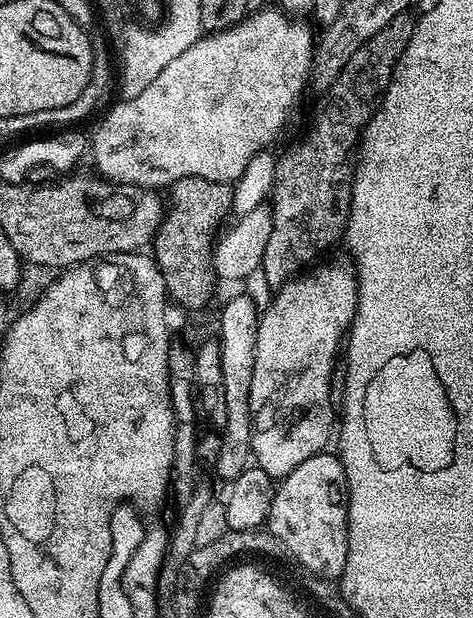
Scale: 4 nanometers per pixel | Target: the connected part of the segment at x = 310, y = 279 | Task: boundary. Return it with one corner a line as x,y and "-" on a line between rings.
351,261
328,262
325,266
311,267
312,274
303,273
289,279
285,286
279,287
268,307
263,307
258,324
258,344
254,348
254,376
250,380
250,412
252,413
252,453
251,461
259,466
262,472
266,472
273,480
286,477
298,464
310,460
310,456
321,453
328,442
328,437
334,434
334,418
332,422
332,365
336,362
336,353
341,353
342,339
352,329
352,321
356,315
358,304
358,283
356,283
356,268

